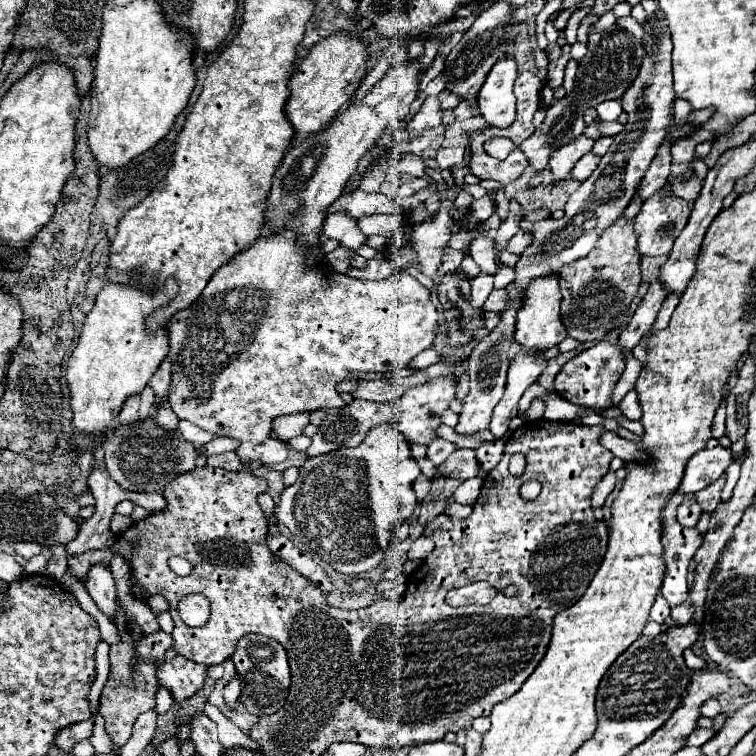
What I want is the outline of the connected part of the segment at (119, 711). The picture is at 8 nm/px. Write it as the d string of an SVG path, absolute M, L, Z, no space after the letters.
M116 642L110 646L110 676L99 698L99 712L106 721L106 731L114 742L114 750L122 748L122 744L128 742L136 718L156 706L159 686L154 664L150 664L136 652L134 642Z

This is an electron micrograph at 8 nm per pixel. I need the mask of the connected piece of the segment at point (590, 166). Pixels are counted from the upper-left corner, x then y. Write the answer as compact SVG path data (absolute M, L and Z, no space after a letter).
M588 152L586 156L582 156L578 162L576 162L576 166L574 166L574 170L572 170L572 176L574 176L574 180L580 180L580 182L584 182L592 172L594 172L594 168L598 166L598 162L600 162L600 156L596 156L594 152Z

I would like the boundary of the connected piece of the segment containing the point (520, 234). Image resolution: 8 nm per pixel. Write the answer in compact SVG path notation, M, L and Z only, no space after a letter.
M518 230L518 232L514 234L510 246L506 246L506 252L522 254L530 244L532 244L532 232L530 232L530 230Z

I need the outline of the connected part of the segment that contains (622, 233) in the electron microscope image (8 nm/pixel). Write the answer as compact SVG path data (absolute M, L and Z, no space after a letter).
M622 214L600 234L596 246L584 258L560 270L560 290L564 296L562 322L568 336L580 342L600 342L608 332L626 320L630 302L634 300L642 282L640 258L642 256L638 254L638 236L634 232L634 222L626 220Z

